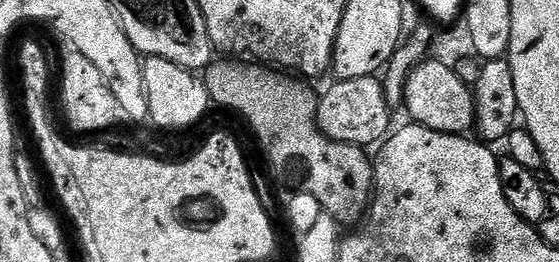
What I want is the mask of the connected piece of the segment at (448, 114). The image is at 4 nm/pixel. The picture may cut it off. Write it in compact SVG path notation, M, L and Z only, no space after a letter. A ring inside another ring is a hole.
M424 61L410 74L405 89L404 110L414 124L445 135L465 135L474 126L477 105L473 102L473 92L455 77L452 67L434 61Z

